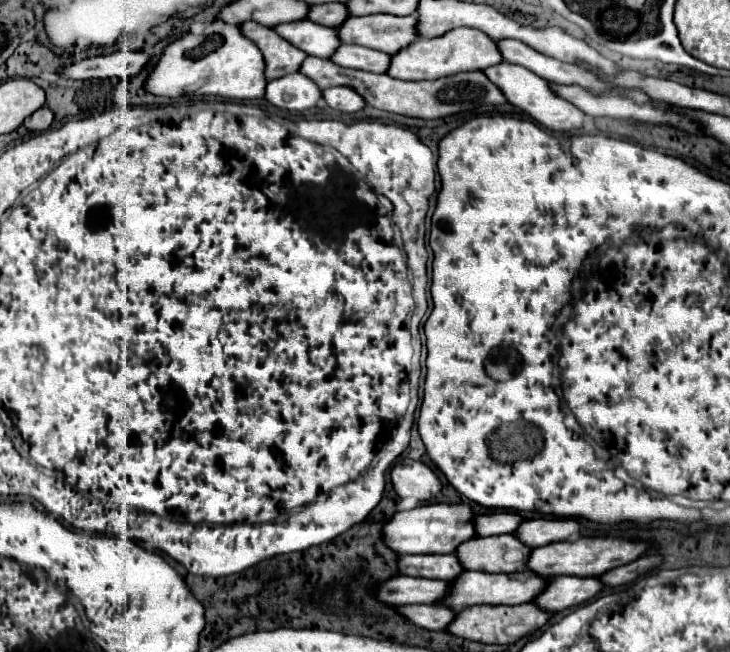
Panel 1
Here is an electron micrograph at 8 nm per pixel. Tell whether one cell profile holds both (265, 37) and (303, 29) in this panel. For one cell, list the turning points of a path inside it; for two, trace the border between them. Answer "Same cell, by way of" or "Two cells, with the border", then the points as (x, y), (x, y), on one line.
Two cells, with the border (274, 29), (282, 38), (285, 38), (290, 44), (293, 44), (307, 55)

